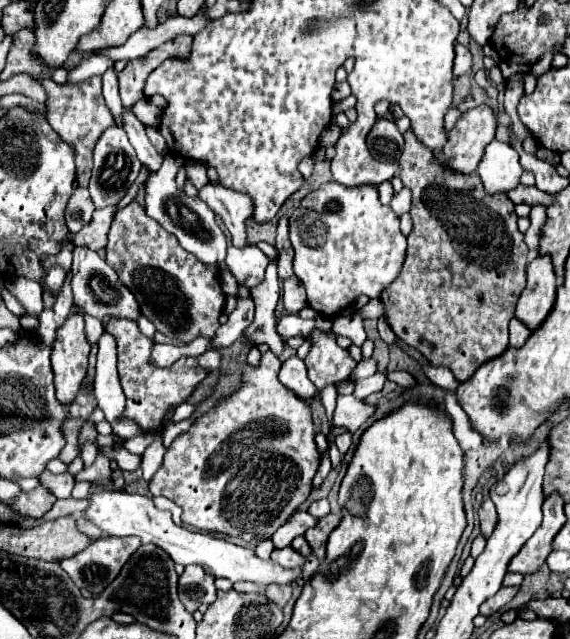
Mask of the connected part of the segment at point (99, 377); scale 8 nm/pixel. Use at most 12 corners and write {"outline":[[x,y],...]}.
{"outline":[[102,333],[96,379],[98,407],[116,435],[136,437],[116,369],[116,339]]}

